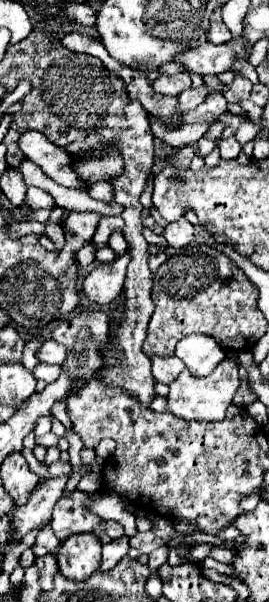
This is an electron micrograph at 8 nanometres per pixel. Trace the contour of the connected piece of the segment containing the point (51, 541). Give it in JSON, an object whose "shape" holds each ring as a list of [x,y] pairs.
{"shape":[[[44,526],[42,532],[36,538],[36,544],[44,546],[48,550],[48,554],[54,554],[56,552],[56,546],[60,546],[60,540],[52,534],[52,528],[50,526]]]}

